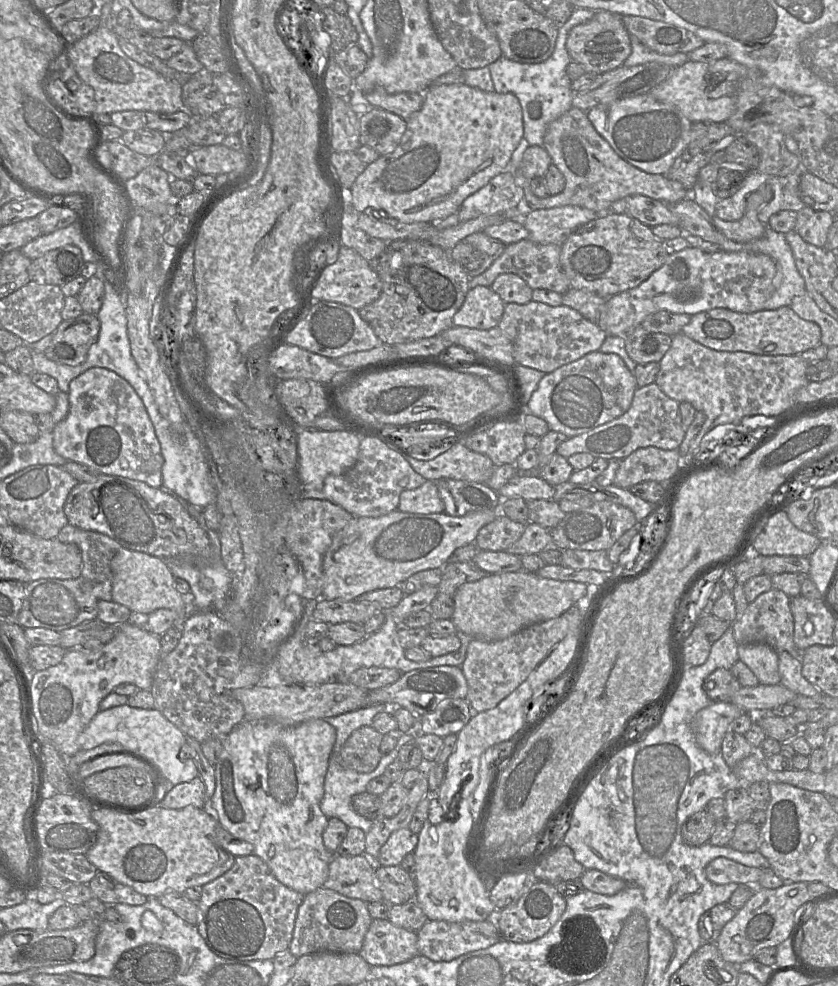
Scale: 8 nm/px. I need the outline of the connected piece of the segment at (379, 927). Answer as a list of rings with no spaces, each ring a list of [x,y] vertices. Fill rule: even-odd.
[[[373,919],[358,954],[370,966],[392,966],[419,955],[417,942],[417,932],[398,927],[389,919]]]

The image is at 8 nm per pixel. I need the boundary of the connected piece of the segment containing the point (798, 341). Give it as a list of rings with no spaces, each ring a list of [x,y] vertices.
[[[790,306],[753,313],[738,313],[714,308],[690,315],[691,320],[681,333],[716,351],[748,352],[758,355],[800,355],[821,344],[820,326],[799,317]]]

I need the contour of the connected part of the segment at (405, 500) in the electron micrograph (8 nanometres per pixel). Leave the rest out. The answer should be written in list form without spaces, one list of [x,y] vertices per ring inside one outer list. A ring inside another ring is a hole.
[[[426,480],[420,487],[400,494],[398,510],[408,513],[429,514],[444,511],[436,483]]]

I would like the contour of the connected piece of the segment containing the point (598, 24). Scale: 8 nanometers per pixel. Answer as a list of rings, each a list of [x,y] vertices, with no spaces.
[[[595,11],[593,17],[575,25],[568,34],[566,49],[573,61],[581,64],[586,72],[598,75],[622,66],[631,54],[630,33],[619,15],[608,11]]]

